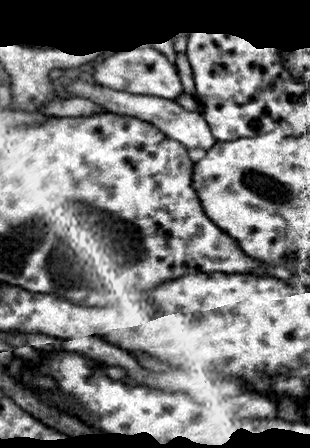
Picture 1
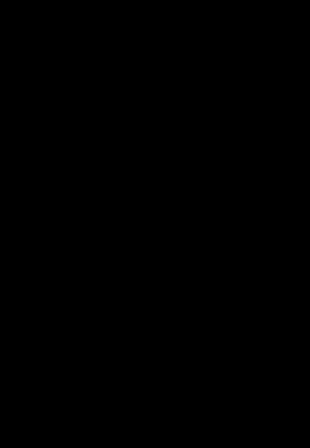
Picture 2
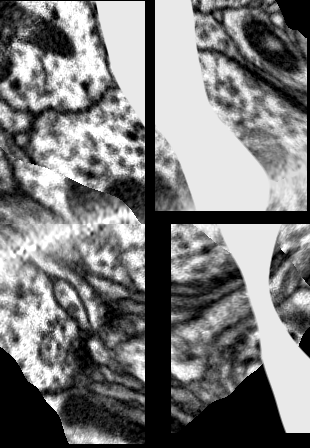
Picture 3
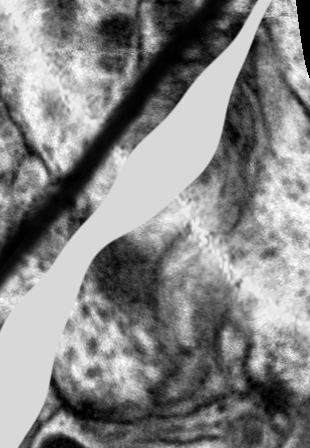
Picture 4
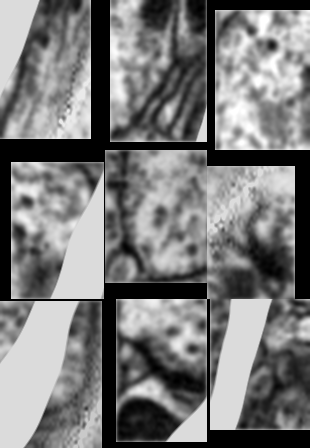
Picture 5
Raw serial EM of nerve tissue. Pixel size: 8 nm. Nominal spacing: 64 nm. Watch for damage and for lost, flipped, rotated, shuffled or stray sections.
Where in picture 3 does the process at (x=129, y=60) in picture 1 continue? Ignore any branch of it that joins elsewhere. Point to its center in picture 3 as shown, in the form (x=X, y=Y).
(x=244, y=30)

